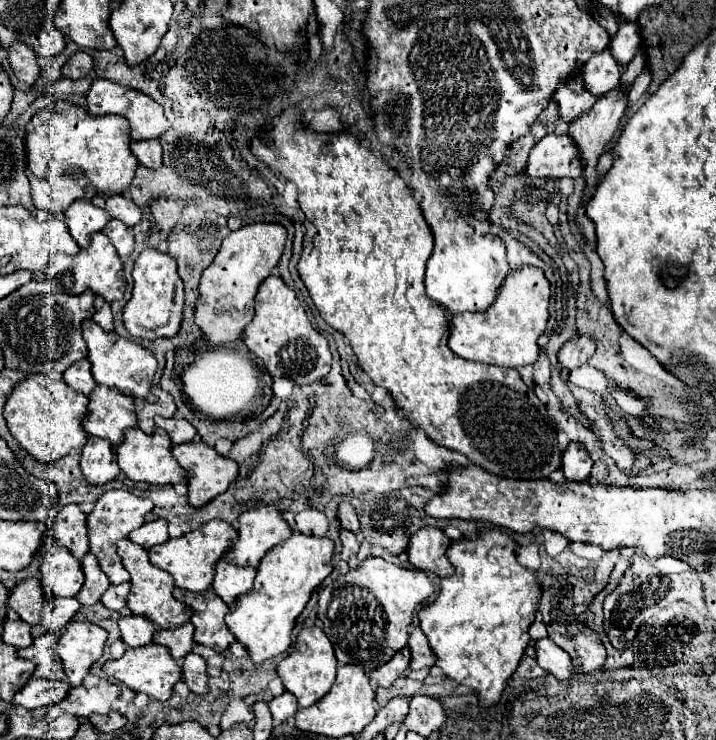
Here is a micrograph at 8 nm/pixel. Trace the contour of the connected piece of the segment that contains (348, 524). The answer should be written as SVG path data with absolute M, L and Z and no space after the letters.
M341 503L339 505L339 521L341 521L343 529L347 529L351 533L359 533L359 519L357 519L351 503Z

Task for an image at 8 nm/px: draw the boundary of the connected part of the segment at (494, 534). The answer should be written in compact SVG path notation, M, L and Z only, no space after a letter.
M497 529L483 531L477 539L463 537L451 543L447 559L455 567L455 573L441 579L437 599L419 611L419 625L437 655L437 667L441 667L443 673L459 685L471 687L477 697L481 697L481 705L493 705L493 701L499 701L507 679L515 673L525 647L529 645L529 625L535 621L537 603L543 591L535 573L517 563L515 547L517 543Z

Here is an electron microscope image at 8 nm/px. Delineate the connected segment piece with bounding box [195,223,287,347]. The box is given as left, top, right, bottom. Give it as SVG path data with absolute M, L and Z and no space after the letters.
M251 223L225 237L213 265L209 265L201 277L195 307L195 323L215 347L229 347L241 337L245 325L253 319L253 299L257 289L279 263L285 243L287 231L279 223Z

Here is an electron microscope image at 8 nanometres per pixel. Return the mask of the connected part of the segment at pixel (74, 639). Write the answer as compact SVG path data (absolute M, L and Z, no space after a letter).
M71 621L67 625L67 631L57 643L57 653L63 659L71 687L83 683L91 665L103 655L105 641L107 633L99 625L89 625L87 621Z

